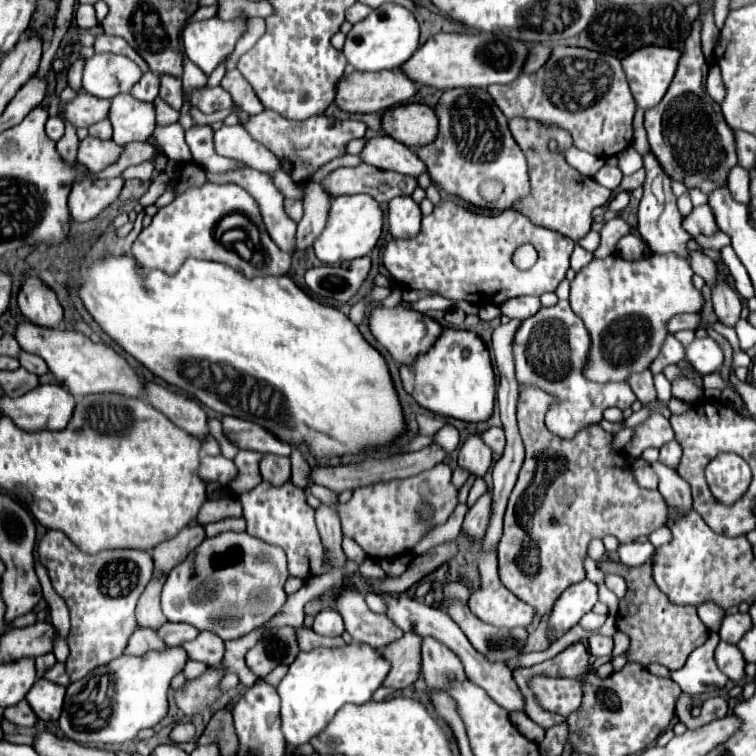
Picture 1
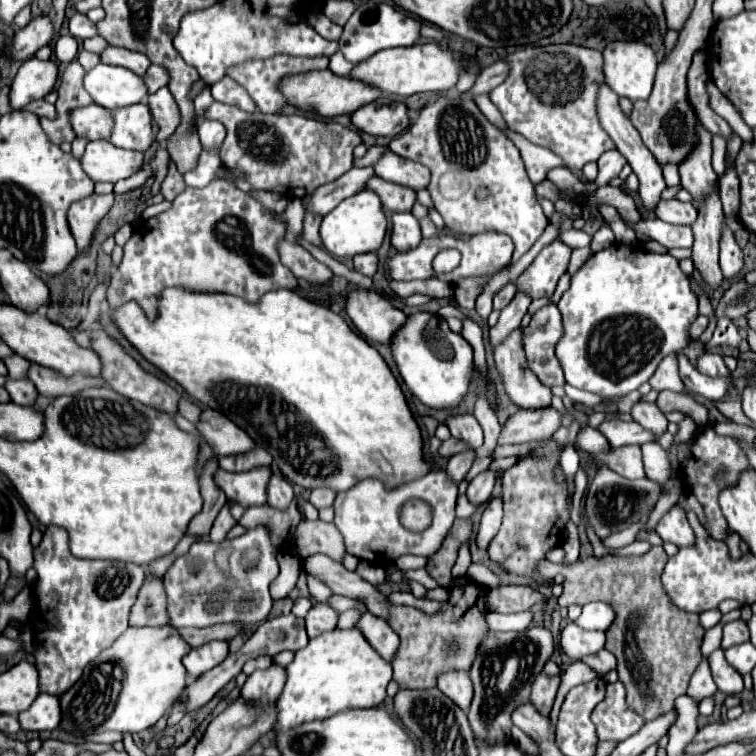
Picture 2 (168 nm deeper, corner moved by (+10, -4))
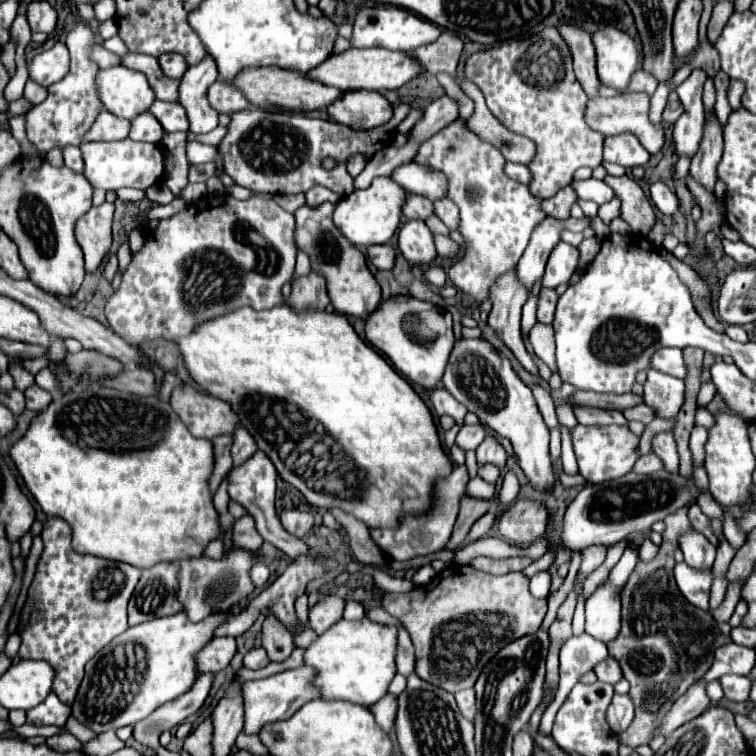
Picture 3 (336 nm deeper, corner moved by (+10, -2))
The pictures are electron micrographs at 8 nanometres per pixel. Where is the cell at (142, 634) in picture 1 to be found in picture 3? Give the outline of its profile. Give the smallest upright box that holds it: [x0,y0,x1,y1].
[128,562,182,626]

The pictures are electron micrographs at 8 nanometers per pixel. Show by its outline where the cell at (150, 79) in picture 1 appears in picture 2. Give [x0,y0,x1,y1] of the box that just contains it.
[144,64,170,94]

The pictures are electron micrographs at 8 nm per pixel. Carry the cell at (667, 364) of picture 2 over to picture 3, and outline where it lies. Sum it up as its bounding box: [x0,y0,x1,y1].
[644,370,684,418]

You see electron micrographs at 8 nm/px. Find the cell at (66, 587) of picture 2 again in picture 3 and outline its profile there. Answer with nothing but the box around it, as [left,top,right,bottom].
[18,518,142,704]

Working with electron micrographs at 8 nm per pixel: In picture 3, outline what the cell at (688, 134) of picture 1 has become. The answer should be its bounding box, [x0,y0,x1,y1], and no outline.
[586,92,664,154]

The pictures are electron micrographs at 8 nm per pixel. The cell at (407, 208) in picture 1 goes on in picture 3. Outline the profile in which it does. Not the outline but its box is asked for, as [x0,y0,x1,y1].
[398,220,436,262]

